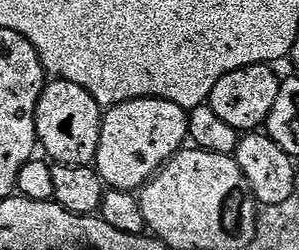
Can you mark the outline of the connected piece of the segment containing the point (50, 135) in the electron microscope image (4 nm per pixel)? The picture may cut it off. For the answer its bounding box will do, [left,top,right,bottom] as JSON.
[36,78,104,166]

